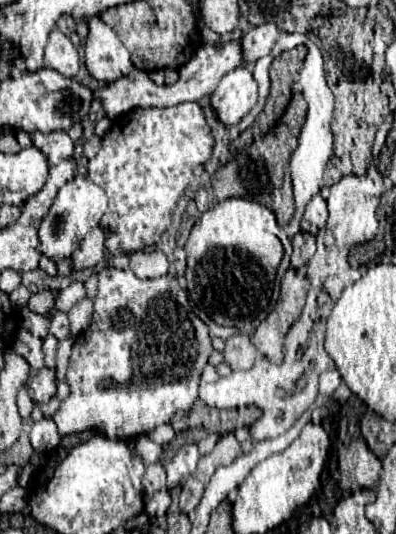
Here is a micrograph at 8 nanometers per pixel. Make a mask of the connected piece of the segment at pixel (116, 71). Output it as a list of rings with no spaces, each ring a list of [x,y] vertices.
[[[99,18],[89,20],[89,36],[85,42],[85,66],[93,78],[107,84],[117,82],[133,72],[129,52],[121,44],[119,36]]]

